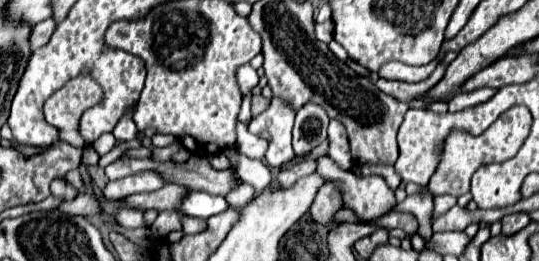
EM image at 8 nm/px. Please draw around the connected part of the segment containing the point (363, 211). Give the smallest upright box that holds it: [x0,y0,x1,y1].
[317,155,395,221]

